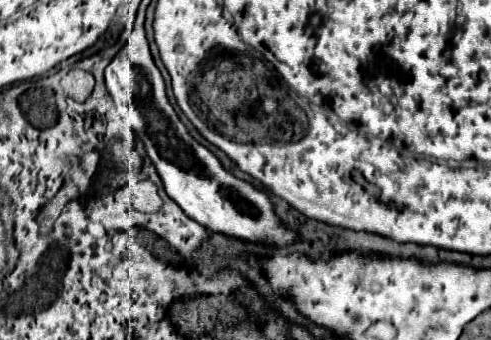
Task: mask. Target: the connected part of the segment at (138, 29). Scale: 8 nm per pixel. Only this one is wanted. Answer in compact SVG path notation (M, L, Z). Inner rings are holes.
M143 17L135 21L127 45L107 65L105 85L119 115L143 141L145 151L163 181L165 193L185 211L187 217L211 231L245 241L269 241L279 245L295 241L295 233L287 231L275 217L269 197L247 181L241 181L225 171L219 159L189 135L165 95L163 77L153 63L149 43L145 39Z

